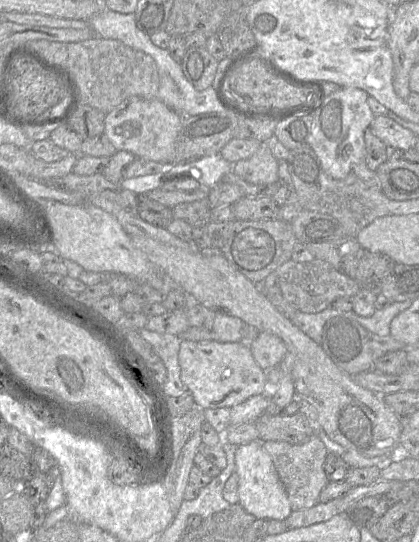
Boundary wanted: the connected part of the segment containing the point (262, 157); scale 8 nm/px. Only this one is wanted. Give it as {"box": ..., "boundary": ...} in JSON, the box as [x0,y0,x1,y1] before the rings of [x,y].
{"box":[232,143,278,184],"boundary":[[[261,143],[250,158],[232,164],[232,172],[251,184],[272,184],[278,181],[278,160],[268,145]]]}

